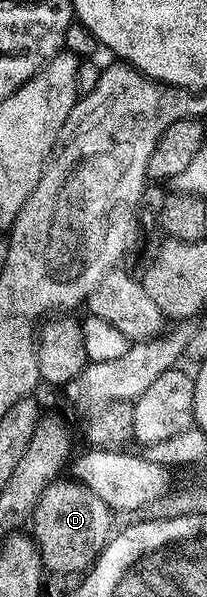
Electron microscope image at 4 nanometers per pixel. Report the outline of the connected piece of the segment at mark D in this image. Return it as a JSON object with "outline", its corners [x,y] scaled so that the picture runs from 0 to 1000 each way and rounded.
{"outline":[[[348,801],[246,806],[188,827],[188,841],[150,866],[150,896],[179,910],[203,946],[256,958],[406,960],[536,903],[551,889],[541,864],[498,834],[464,831],[420,814]]]}

